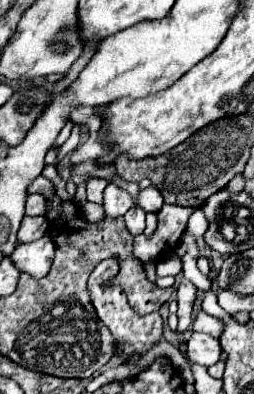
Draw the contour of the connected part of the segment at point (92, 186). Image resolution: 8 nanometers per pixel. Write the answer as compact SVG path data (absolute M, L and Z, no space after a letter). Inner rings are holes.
M91 178L87 182L87 200L95 202L95 204L103 204L103 190L107 186L107 180L99 180L99 178Z

